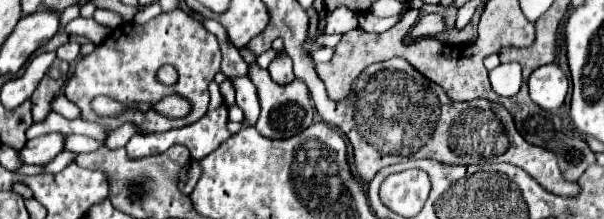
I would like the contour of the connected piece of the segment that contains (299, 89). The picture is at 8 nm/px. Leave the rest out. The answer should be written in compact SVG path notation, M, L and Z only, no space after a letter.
M256 63L250 65L250 81L256 85L258 89L258 97L260 97L260 119L256 123L258 133L262 133L264 137L270 139L286 139L292 137L300 131L304 131L312 119L314 119L314 107L310 103L310 95L308 95L308 87L304 81L294 79L288 85L278 85L272 81L270 73L266 69L260 69Z

